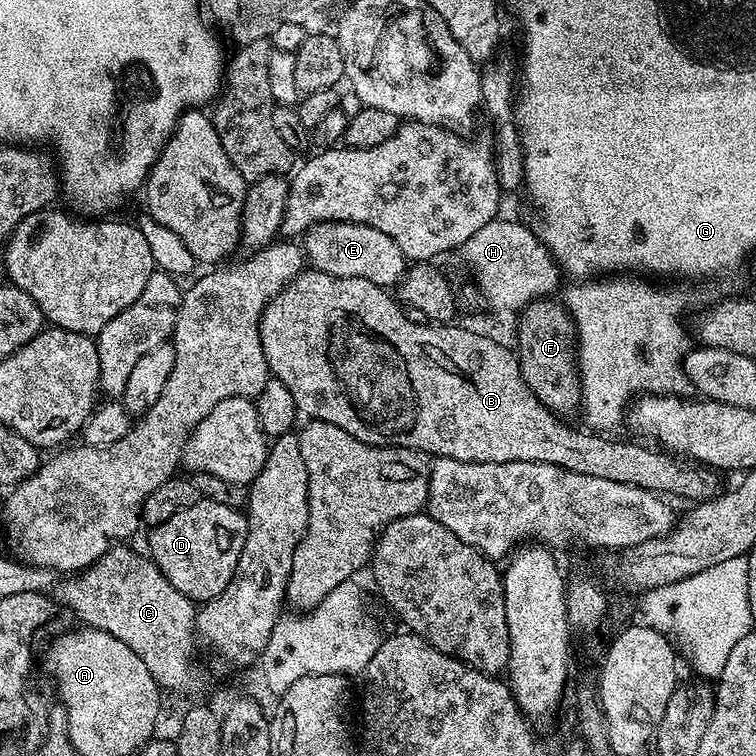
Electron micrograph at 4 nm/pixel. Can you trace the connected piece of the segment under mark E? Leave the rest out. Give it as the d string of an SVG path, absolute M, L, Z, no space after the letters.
M324 220L304 231L302 247L307 263L315 271L334 274L336 278L366 278L366 282L374 282L385 290L404 279L406 261L398 242L374 226Z

